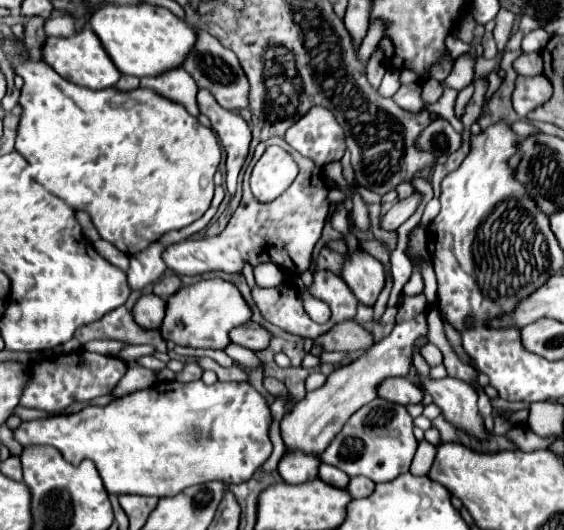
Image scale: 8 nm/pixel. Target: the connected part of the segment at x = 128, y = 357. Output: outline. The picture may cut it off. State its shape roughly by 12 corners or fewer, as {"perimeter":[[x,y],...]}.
{"perimeter":[[126,345],[118,357],[134,363],[142,355],[152,355],[152,345]]}

